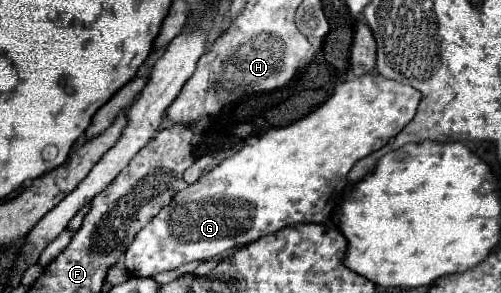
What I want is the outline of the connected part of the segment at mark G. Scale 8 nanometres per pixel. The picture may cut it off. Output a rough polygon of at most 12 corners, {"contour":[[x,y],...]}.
{"contour":[[365,74],[243,140],[125,252],[155,276],[325,224],[347,172],[413,120]]}

